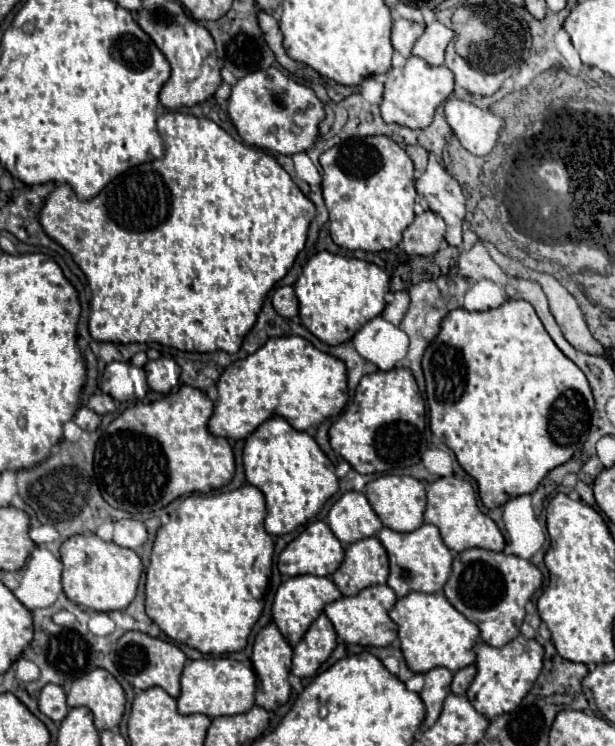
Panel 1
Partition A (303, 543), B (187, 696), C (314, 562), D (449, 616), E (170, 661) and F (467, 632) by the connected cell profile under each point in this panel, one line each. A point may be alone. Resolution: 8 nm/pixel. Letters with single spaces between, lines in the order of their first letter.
A C
B
D F
E

